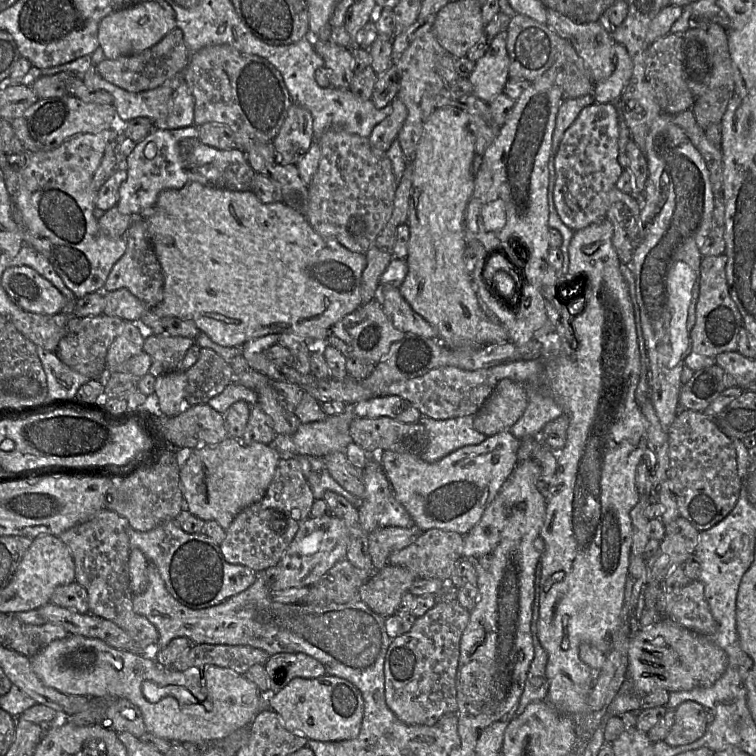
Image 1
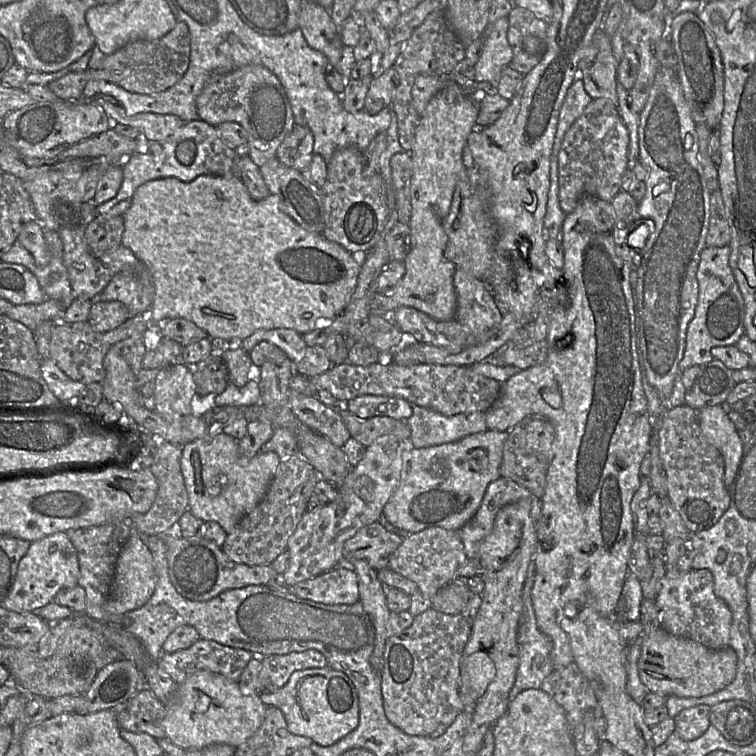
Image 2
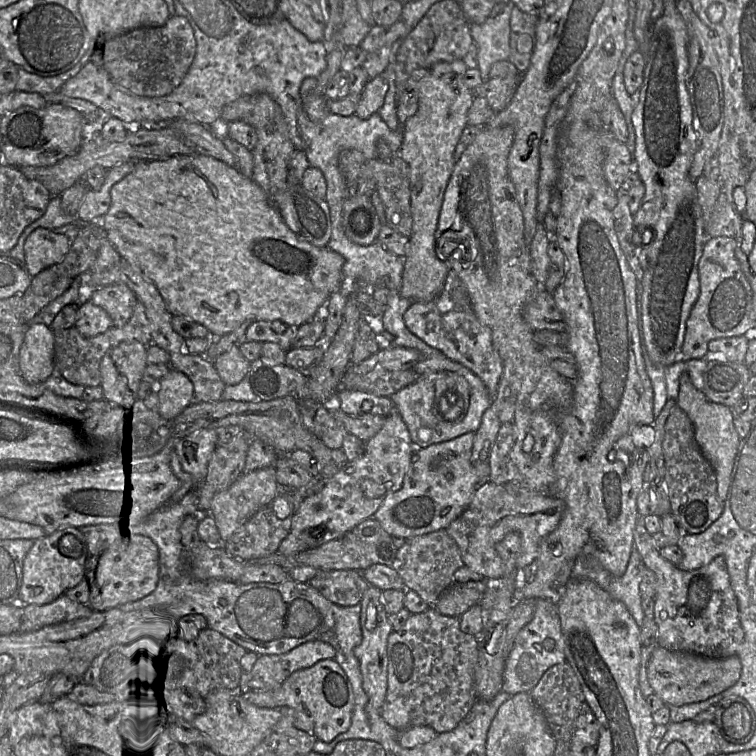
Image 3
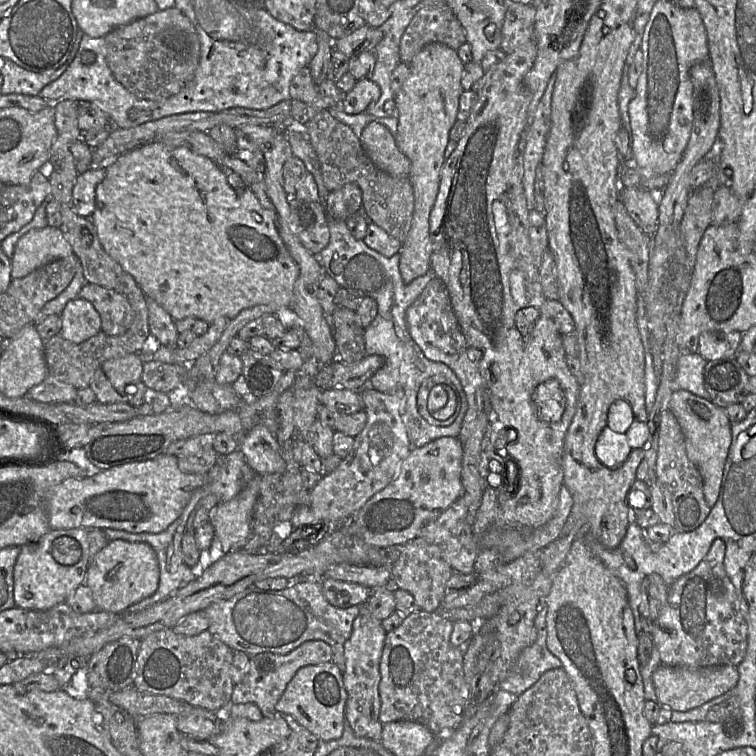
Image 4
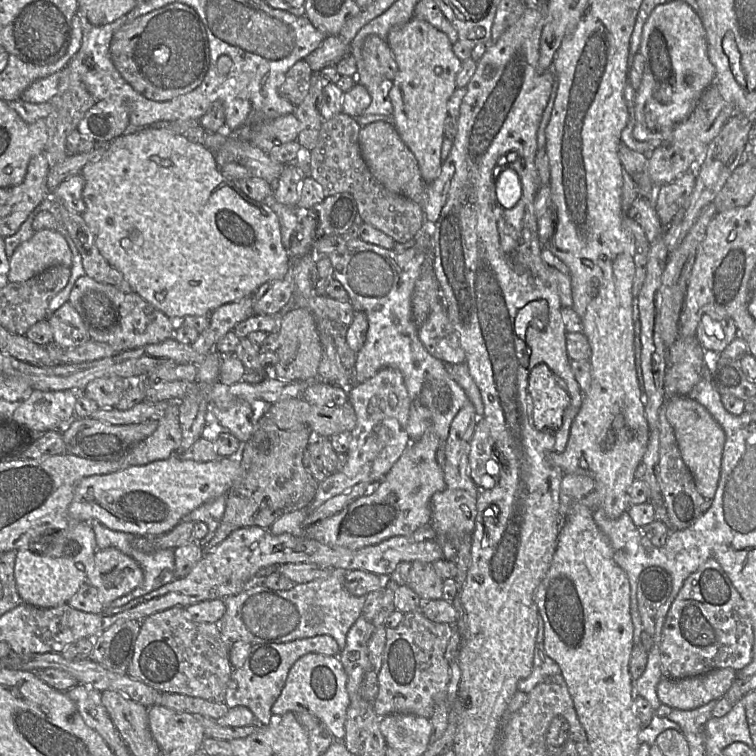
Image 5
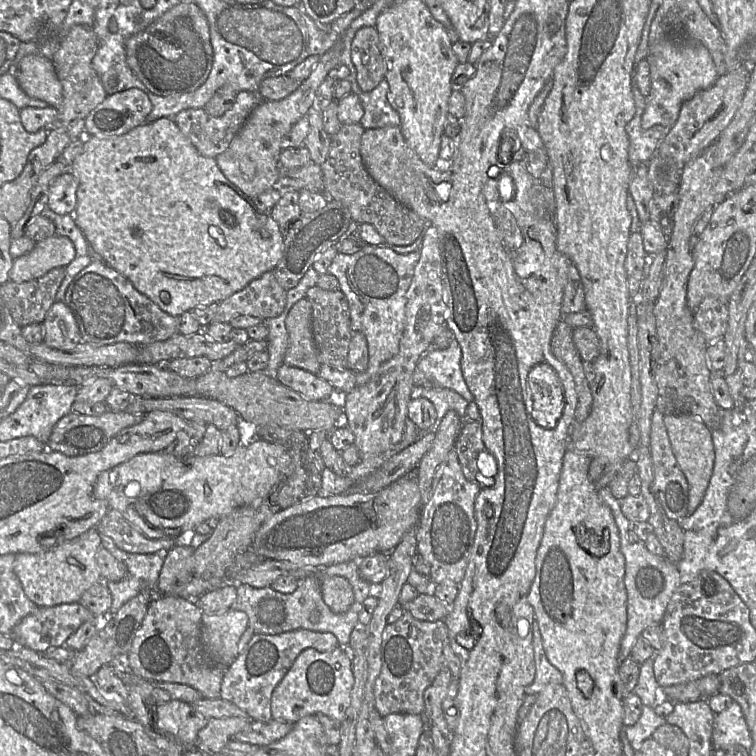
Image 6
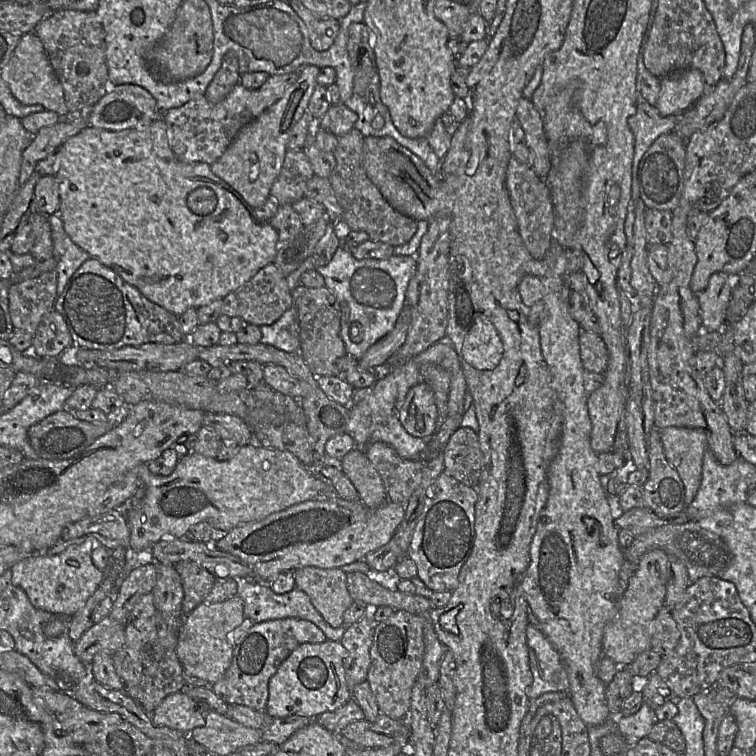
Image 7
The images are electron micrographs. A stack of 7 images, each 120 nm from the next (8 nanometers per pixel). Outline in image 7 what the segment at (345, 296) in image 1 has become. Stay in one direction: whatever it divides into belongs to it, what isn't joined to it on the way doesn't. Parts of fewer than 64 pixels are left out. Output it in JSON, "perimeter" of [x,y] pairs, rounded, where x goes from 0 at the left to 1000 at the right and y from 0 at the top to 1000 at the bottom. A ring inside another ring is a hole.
{"perimeter":[[[208,155],[190,171],[146,173],[114,167],[91,181],[75,198],[77,225],[71,231],[78,242],[79,272],[77,284],[94,317],[119,340],[152,358],[165,373],[179,380],[197,398],[237,419],[251,407],[263,407],[312,385],[331,370],[344,356],[362,348],[369,320],[366,306],[353,292],[339,287],[320,259],[304,245],[280,229],[274,216],[246,216],[234,210],[222,189],[221,167],[216,156]]]}

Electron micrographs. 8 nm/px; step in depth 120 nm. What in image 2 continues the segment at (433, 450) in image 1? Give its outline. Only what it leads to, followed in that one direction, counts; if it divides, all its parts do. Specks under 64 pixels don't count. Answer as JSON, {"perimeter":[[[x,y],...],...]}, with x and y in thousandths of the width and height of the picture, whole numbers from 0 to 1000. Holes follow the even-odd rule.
{"perimeter":[[[545,536],[545,549],[537,556],[544,569],[540,589],[562,593],[603,585],[619,575],[644,567],[642,546],[608,546],[587,550],[574,542]]]}

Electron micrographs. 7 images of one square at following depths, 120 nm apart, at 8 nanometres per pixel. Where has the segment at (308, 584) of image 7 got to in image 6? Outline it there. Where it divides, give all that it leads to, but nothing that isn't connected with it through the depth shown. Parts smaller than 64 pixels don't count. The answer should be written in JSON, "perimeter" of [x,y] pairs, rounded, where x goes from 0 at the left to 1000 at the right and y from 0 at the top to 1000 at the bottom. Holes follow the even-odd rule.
{"perimeter":[[[425,762],[425,784],[430,799],[443,812],[458,810],[468,796],[468,782],[451,762]]]}

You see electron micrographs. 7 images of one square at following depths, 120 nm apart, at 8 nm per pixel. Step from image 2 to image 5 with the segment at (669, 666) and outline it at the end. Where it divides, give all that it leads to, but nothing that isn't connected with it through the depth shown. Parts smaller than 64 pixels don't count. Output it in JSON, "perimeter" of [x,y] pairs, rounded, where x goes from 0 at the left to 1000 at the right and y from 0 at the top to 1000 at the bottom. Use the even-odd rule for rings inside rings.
{"perimeter":[[[948,884],[901,898],[876,896],[869,919],[874,931],[889,938],[914,939],[959,921],[975,893],[976,888],[968,884]]]}

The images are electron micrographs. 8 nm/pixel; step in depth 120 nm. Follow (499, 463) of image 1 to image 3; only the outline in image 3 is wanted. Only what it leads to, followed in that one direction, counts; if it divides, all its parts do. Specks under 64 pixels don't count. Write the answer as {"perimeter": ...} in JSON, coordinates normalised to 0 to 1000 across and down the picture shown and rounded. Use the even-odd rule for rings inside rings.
{"perimeter":[[[618,571],[548,595],[532,644],[513,655],[493,683],[511,704],[537,714],[590,700],[614,676],[631,644],[648,628],[646,610],[624,610],[627,579],[627,571]]]}

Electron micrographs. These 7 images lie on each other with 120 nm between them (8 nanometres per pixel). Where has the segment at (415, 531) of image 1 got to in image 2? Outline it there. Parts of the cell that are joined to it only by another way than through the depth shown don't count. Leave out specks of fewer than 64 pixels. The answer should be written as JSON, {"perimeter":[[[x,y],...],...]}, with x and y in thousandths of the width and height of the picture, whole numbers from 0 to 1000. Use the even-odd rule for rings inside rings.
{"perimeter":[[[497,689],[475,700],[455,718],[454,739],[458,746],[468,741],[483,741],[496,754],[513,750],[515,739],[533,712],[515,704]]]}

